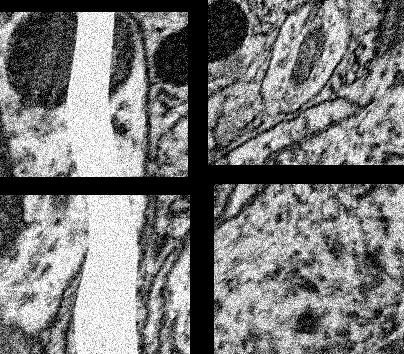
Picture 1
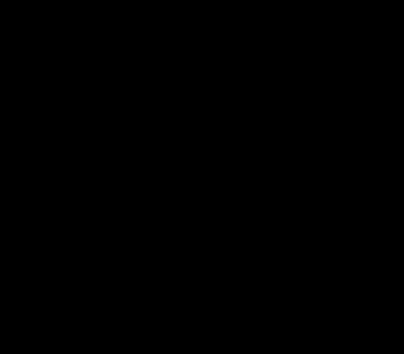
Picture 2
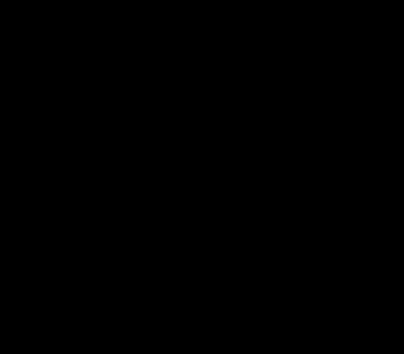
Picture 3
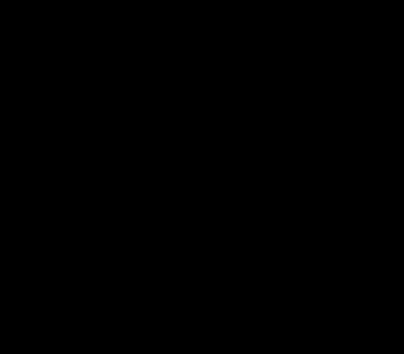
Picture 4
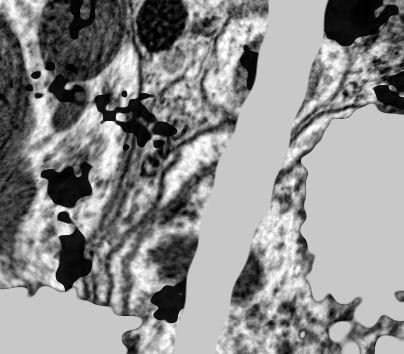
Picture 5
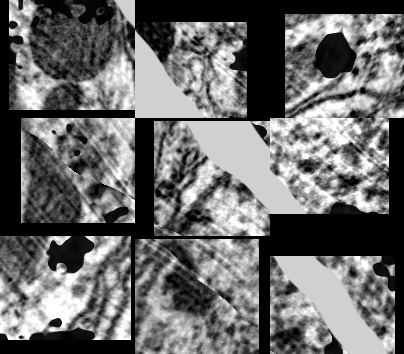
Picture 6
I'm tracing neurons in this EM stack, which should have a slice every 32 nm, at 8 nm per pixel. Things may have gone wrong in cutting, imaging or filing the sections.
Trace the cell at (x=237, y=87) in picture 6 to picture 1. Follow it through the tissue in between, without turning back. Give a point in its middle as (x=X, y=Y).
(x=306, y=51)

